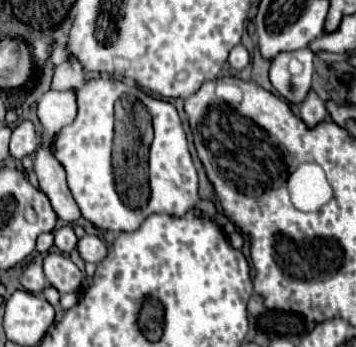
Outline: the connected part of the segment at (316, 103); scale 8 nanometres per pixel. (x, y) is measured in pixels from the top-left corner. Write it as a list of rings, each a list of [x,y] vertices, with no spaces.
[[[310,89],[308,95],[306,95],[306,99],[304,99],[304,103],[302,103],[302,107],[300,107],[300,117],[308,125],[316,125],[318,121],[326,119],[326,115],[328,115],[328,111],[326,111],[324,101],[316,95],[316,91]]]

